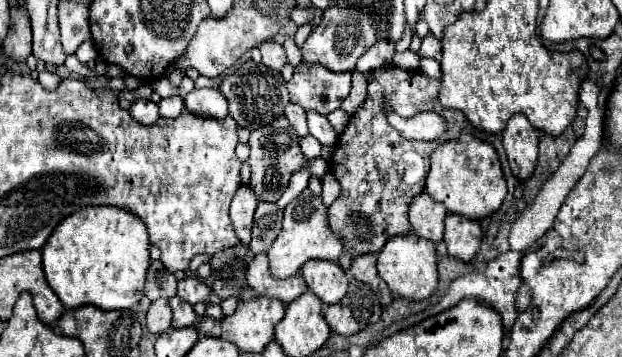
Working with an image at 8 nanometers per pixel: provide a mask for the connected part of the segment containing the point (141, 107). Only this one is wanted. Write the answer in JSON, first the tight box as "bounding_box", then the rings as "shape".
{"bounding_box":[130,100,158,124],"shape":[[[134,100],[130,114],[140,124],[154,124],[158,120],[158,106],[152,100]]]}

